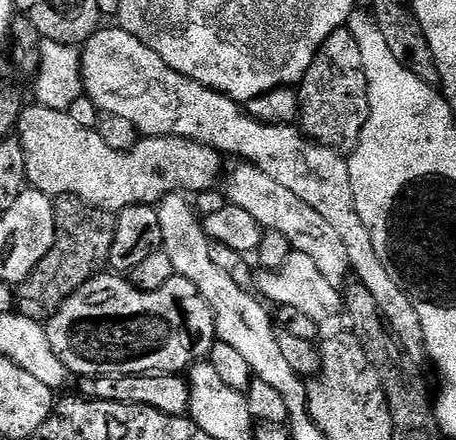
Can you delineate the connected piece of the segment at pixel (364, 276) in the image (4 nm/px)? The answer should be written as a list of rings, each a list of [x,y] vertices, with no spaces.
[[[120,27],[114,29],[99,28],[98,32],[91,35],[86,44],[81,46],[82,54],[82,87],[85,96],[96,103],[96,107],[104,113],[120,115],[123,119],[129,119],[132,127],[136,127],[142,137],[179,137],[189,141],[204,142],[223,155],[232,153],[247,164],[255,165],[258,170],[264,171],[276,183],[283,185],[292,194],[299,196],[308,207],[313,207],[329,224],[338,232],[343,240],[345,249],[348,250],[348,263],[353,276],[368,287],[369,293],[376,298],[376,304],[384,315],[384,319],[390,325],[390,330],[400,339],[404,351],[412,355],[412,359],[422,363],[427,360],[426,340],[424,339],[424,327],[420,327],[420,314],[416,307],[412,307],[412,299],[400,291],[400,286],[388,275],[384,263],[380,263],[380,255],[376,255],[376,246],[368,232],[368,227],[363,224],[355,207],[355,196],[352,195],[352,183],[350,165],[347,158],[337,150],[326,148],[317,144],[306,136],[294,125],[262,124],[252,119],[245,113],[239,102],[231,100],[212,88],[204,87],[195,80],[180,75],[156,51],[152,51],[136,35],[124,31]]]

